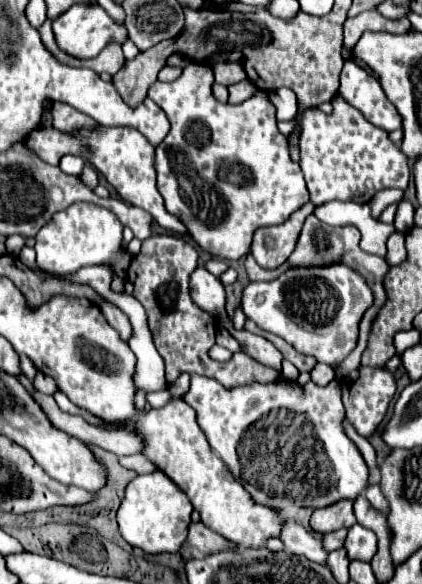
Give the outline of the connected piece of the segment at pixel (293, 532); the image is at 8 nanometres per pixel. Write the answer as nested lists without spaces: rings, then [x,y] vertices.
[[[283,503],[283,507],[279,511],[287,519],[287,525],[283,529],[283,539],[281,539],[285,543],[285,549],[295,555],[305,555],[307,559],[311,559],[319,565],[327,565],[327,551],[323,547],[323,541],[293,521],[293,513],[297,513],[299,507]]]

